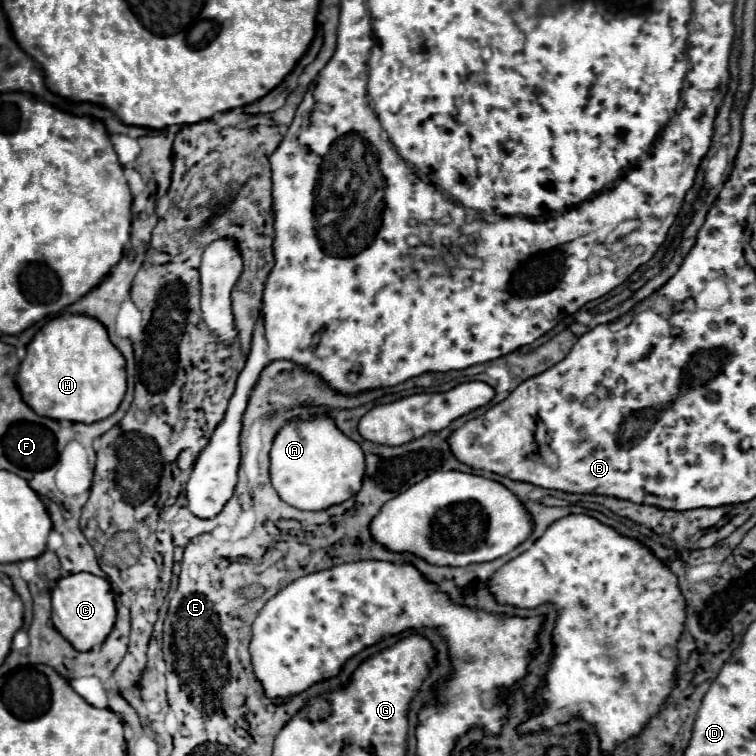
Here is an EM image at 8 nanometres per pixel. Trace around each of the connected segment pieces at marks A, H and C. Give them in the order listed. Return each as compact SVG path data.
M328 414L286 422L270 450L272 486L286 504L298 510L324 510L348 500L360 490L364 468L362 448Z
M64 314L48 320L32 338L16 382L22 400L38 416L92 424L108 418L120 406L126 392L126 362L96 318Z
M78 572L70 574L66 578L60 578L58 584L52 590L52 622L56 630L80 652L86 652L94 648L96 644L102 644L106 636L110 634L116 620L116 602L114 594L110 590L108 580Z

